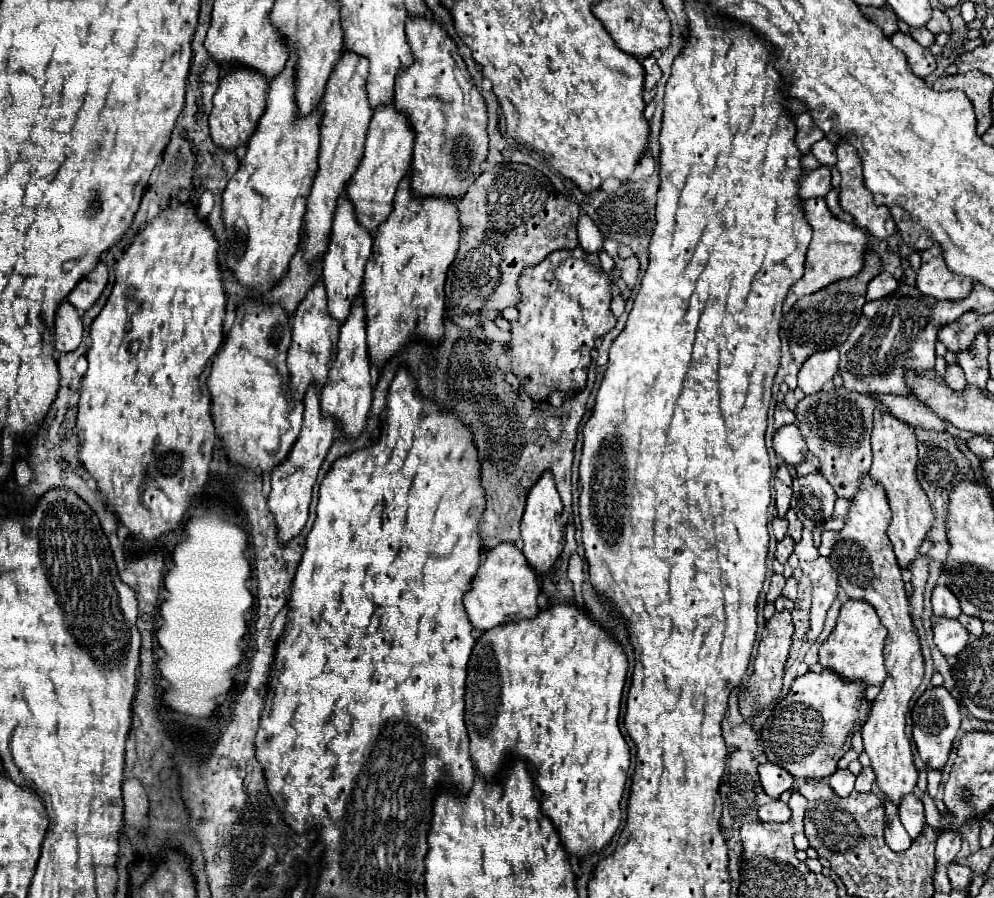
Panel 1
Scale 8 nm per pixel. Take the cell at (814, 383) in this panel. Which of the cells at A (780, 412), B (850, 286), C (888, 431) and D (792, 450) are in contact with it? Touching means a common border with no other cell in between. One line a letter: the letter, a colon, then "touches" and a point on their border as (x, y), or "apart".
A: apart
B: touches (816, 353)
C: apart
D: apart

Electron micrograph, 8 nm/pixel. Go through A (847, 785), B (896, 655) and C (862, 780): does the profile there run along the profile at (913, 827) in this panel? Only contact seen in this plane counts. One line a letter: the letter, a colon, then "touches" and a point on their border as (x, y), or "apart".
A: apart
B: touches (904, 798)
C: apart

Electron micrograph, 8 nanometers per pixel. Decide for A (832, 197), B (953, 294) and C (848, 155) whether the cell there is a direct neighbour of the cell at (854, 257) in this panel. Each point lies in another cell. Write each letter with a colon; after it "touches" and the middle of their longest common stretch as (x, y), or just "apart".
A: touches (833, 213)
B: apart
C: touches (863, 227)

